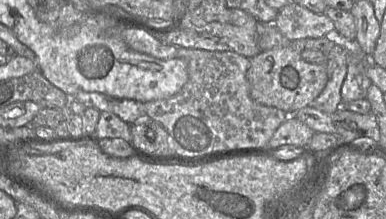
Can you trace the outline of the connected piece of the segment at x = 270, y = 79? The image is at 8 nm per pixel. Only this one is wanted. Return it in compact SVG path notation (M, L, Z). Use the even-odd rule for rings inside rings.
M331 34L321 38L306 38L288 41L284 46L261 51L254 57L249 58L250 65L247 71L247 79L250 85L251 97L259 104L281 109L287 114L294 114L304 107L313 105L314 101L327 85L327 69L326 65L318 65L304 60L302 52L305 49L310 49L310 44L325 44L330 43L330 40L335 40L332 38Z

